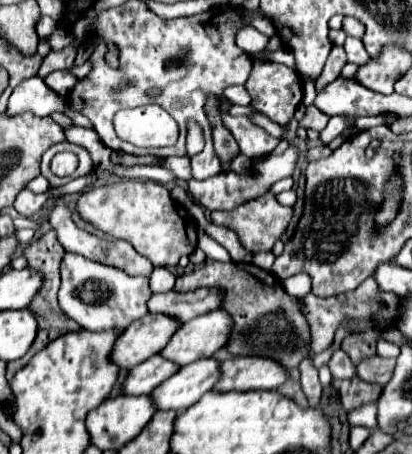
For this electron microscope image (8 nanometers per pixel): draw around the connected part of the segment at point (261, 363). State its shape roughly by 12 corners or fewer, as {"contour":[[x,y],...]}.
{"contour":[[268,357],[222,363],[214,391],[276,389],[288,369]]}

